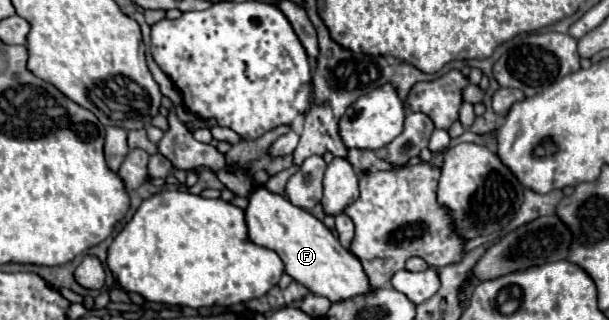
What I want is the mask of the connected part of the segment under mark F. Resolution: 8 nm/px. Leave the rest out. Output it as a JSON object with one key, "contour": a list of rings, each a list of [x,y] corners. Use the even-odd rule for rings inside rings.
{"contour":[[[256,187],[250,191],[244,215],[248,225],[248,241],[276,251],[284,261],[286,273],[294,281],[306,285],[312,293],[328,297],[330,301],[340,301],[370,291],[368,277],[364,275],[360,261],[340,245],[322,221],[292,205],[284,195],[272,193],[266,187]]]}

